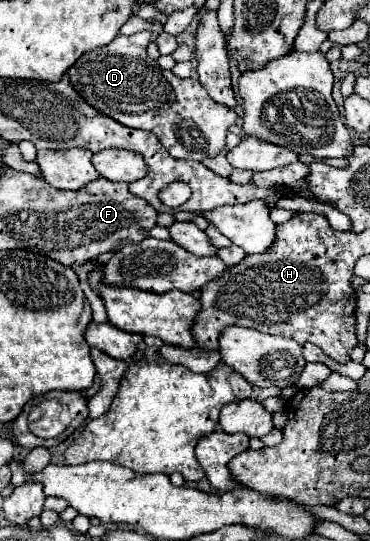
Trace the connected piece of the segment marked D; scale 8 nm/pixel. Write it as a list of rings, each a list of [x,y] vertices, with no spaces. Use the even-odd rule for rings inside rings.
[[[148,31],[130,37],[118,35],[110,45],[84,53],[68,69],[70,83],[96,111],[126,127],[154,131],[172,157],[194,161],[216,157],[226,145],[226,133],[236,123],[236,113],[212,101],[198,79],[180,79],[172,71],[162,71],[146,55],[150,37]]]

